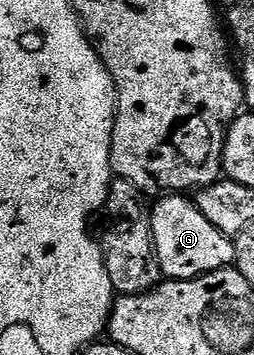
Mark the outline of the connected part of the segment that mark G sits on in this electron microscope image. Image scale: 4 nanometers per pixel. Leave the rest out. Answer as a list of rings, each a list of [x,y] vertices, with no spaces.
[[[164,195],[160,201],[151,206],[152,211],[152,234],[154,235],[154,247],[156,256],[154,260],[160,265],[160,272],[165,278],[173,281],[189,281],[195,277],[206,275],[210,271],[227,269],[236,260],[236,243],[233,238],[226,236],[198,211],[195,200],[188,195]]]

